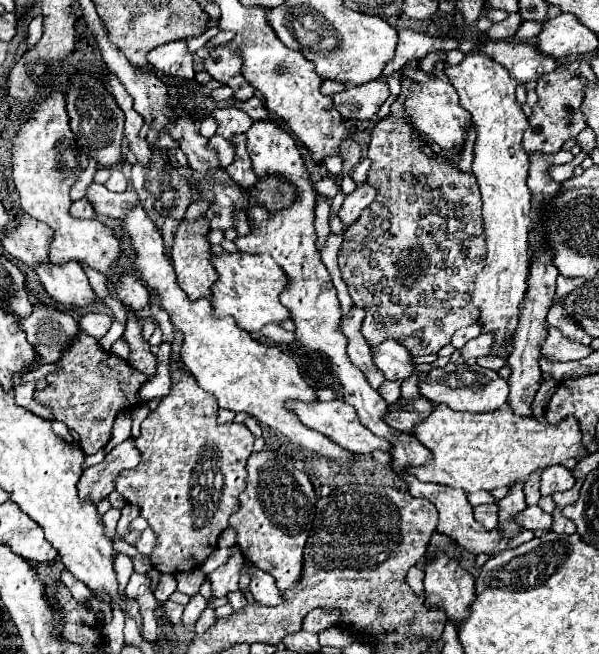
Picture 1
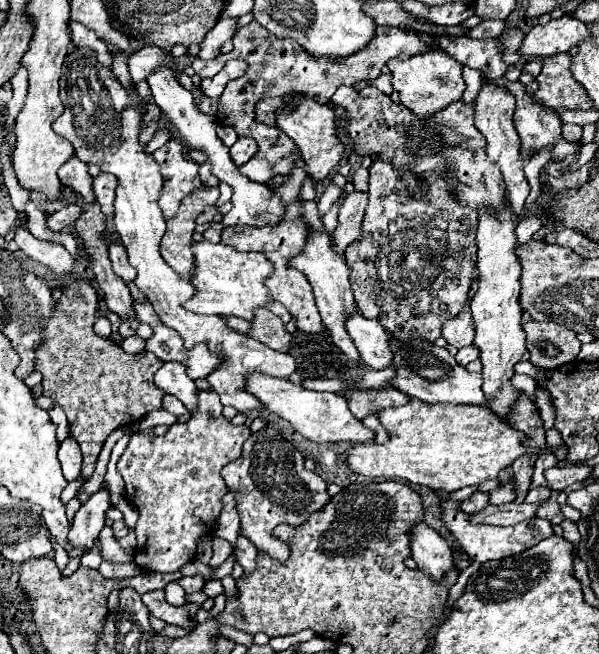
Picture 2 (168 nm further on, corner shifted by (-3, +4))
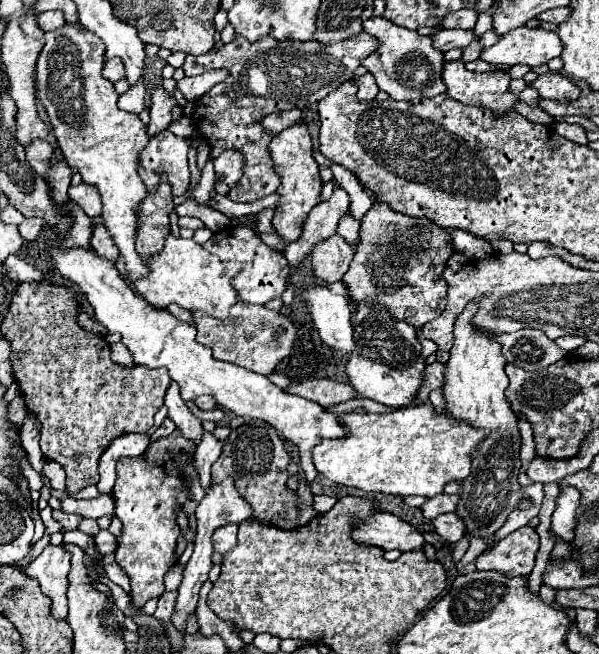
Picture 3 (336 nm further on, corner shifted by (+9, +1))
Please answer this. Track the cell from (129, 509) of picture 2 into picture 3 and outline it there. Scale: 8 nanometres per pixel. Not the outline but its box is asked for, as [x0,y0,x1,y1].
[62,494,114,518]

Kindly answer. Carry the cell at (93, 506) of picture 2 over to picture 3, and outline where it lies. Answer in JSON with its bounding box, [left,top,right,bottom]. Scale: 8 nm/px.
[24,546,72,618]

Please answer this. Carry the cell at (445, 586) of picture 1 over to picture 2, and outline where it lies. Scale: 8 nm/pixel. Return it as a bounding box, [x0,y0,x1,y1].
[410,523,454,581]

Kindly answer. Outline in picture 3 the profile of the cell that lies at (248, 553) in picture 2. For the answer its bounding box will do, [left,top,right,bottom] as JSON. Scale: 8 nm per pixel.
[212,524,238,556]

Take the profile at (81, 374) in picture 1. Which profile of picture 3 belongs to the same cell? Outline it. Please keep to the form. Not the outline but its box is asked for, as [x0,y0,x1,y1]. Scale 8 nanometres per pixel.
[2,282,170,492]

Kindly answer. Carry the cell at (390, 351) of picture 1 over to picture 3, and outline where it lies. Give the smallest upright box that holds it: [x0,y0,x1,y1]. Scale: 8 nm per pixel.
[304,288,356,354]

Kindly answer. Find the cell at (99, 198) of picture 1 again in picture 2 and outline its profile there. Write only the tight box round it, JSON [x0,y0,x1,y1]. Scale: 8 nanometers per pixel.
[58,157,94,203]

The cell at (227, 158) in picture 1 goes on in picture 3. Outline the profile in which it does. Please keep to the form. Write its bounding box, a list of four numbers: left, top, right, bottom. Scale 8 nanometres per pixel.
[214,148,244,194]

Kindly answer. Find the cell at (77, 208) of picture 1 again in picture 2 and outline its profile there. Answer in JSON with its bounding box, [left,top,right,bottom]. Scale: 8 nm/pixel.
[46,205,80,231]

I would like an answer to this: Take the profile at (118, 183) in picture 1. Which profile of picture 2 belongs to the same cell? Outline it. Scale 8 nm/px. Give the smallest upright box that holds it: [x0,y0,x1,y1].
[92,173,116,211]

